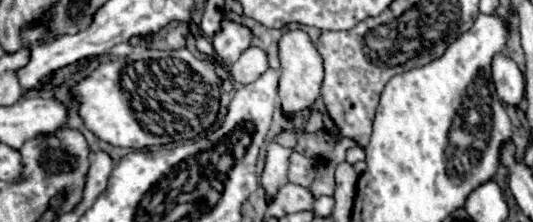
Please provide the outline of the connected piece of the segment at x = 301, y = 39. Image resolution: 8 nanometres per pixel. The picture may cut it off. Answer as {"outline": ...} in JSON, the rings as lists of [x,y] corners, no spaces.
{"outline":[[[300,28],[284,32],[278,40],[278,56],[280,56],[278,94],[280,94],[284,112],[294,114],[302,108],[310,108],[314,104],[314,100],[320,96],[320,86],[322,86],[322,78],[324,78],[322,58],[318,54],[316,46],[312,44],[310,36]]]}

